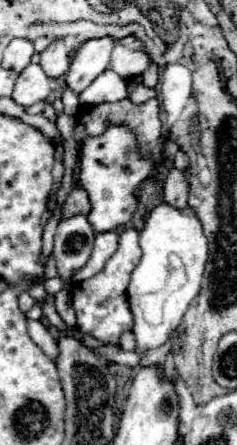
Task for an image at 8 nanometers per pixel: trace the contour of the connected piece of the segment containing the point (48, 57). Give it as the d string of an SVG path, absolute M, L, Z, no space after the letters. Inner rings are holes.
M61 39L49 43L49 47L41 53L41 67L49 77L61 77L69 69L69 53Z

